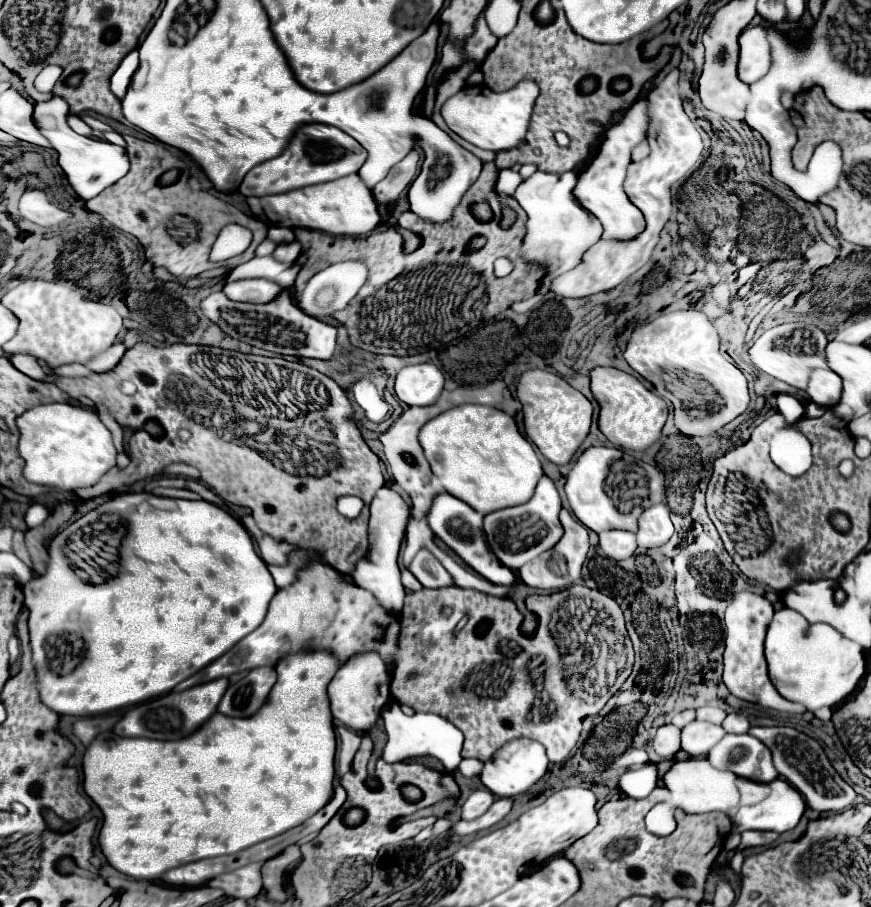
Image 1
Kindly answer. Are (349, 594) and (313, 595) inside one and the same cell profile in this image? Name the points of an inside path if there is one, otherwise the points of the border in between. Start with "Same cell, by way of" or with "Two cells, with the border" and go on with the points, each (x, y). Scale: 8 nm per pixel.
Same cell, by way of (331, 586)

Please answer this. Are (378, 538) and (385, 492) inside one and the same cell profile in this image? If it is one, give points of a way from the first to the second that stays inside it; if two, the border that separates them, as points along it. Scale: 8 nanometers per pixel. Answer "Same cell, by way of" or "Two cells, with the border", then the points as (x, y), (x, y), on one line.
Same cell, by way of (385, 516)

